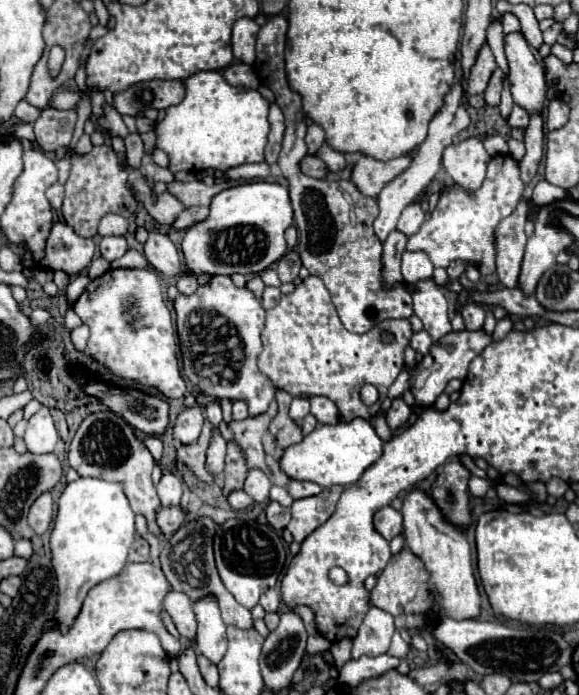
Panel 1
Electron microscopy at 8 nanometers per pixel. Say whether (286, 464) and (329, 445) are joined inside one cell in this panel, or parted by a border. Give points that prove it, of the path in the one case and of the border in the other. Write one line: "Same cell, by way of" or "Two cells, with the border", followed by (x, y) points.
Same cell, by way of (307, 459)

